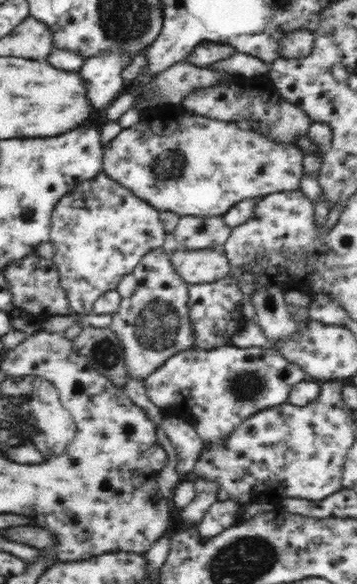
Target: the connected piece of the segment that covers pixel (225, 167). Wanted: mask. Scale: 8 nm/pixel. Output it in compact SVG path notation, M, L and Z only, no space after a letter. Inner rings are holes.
M177 104L160 105L159 107L151 107L142 112L142 119L137 121L135 125L122 129L121 132L109 141L107 147L104 148L104 159L102 160L103 172L105 172L113 181L119 185L126 187L130 192L155 209L163 211L172 211L180 216L223 216L224 213L231 209L238 201L247 198L263 197L270 193L291 191L299 188L300 177L303 170L304 153L293 144L283 144L273 140L267 134L257 132L257 129L245 128L235 122L229 120L220 120L217 118L204 117L199 114L191 114L186 108Z

